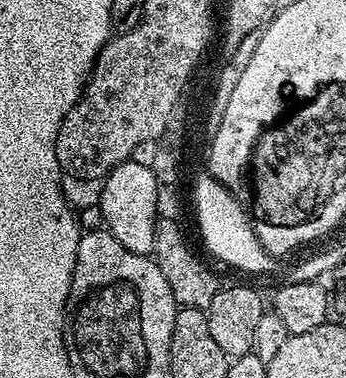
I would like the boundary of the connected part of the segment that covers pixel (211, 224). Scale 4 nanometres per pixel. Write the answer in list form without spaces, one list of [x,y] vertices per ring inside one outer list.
[[[230,191],[223,193],[224,198],[198,198],[194,202],[198,230],[207,250],[220,261],[228,266],[232,266],[248,274],[266,274],[276,268],[277,257],[269,254],[260,244],[259,238],[255,234],[253,221],[246,213],[245,207]]]

